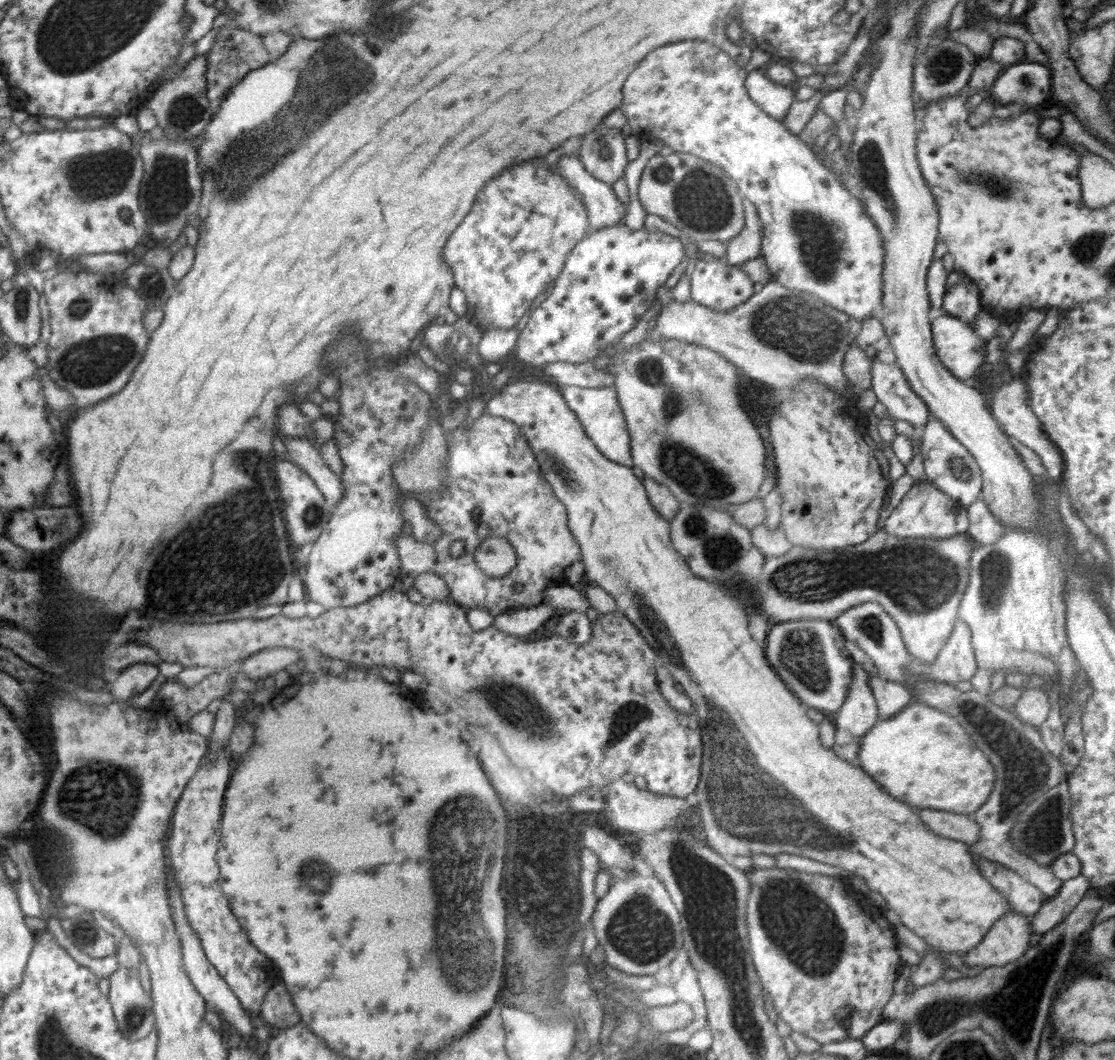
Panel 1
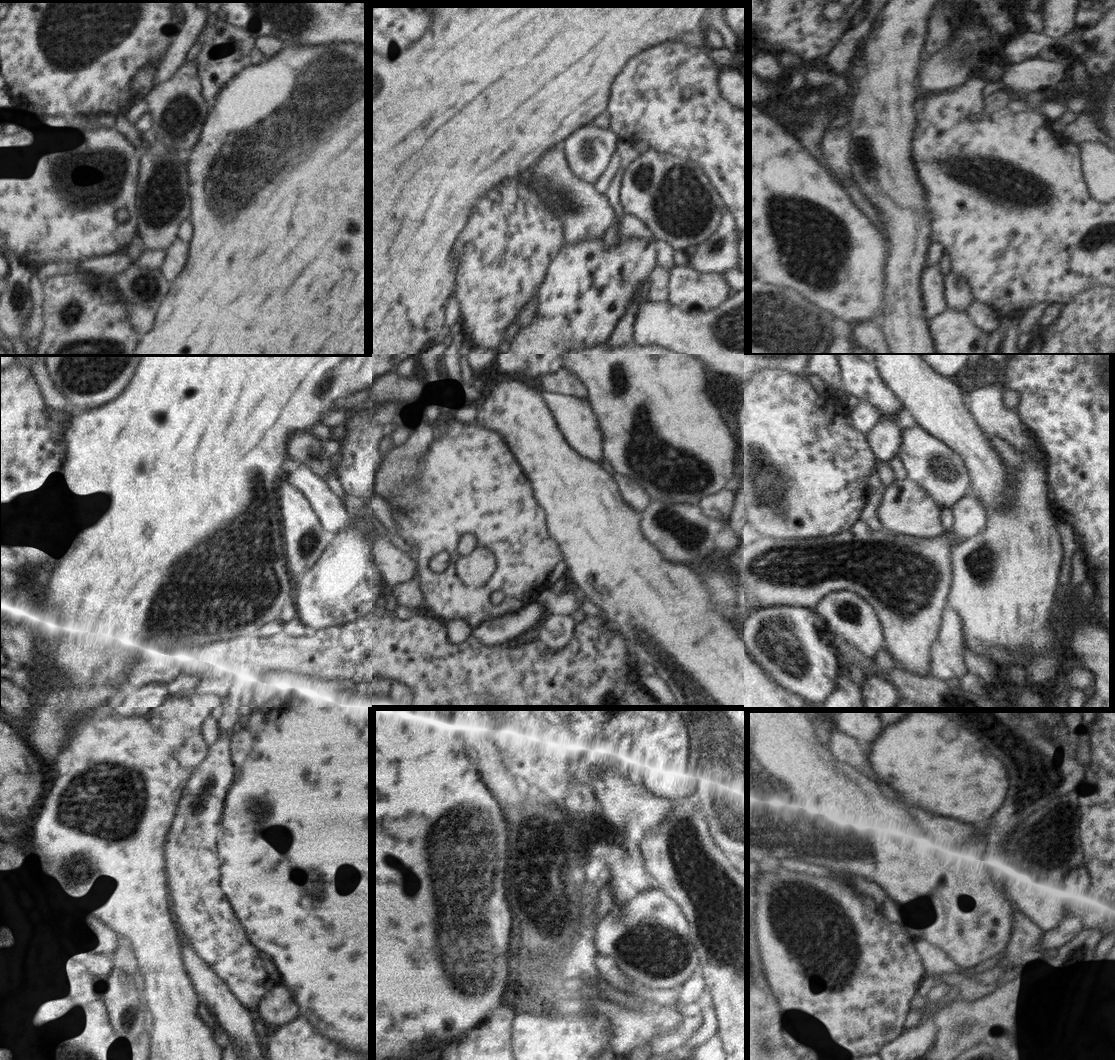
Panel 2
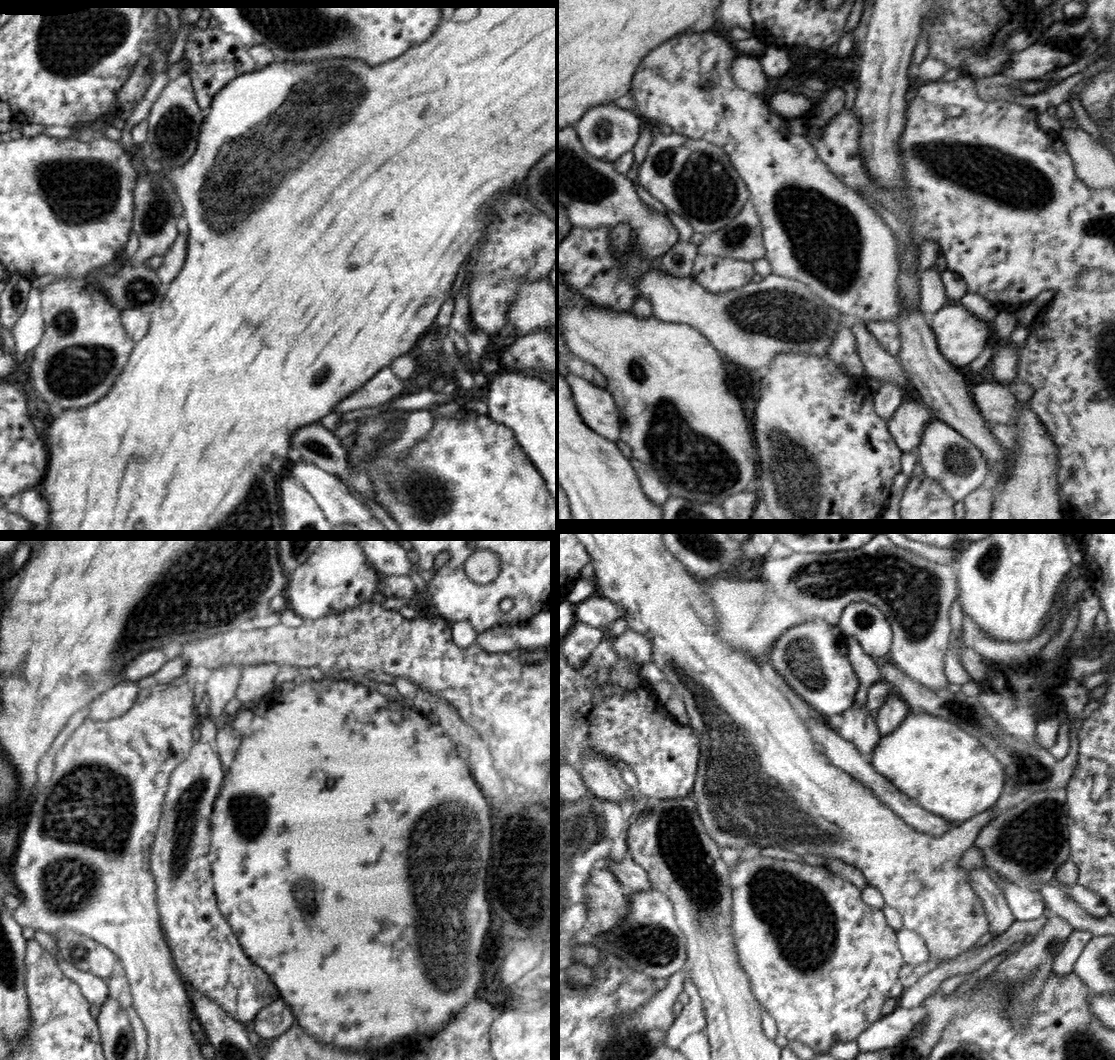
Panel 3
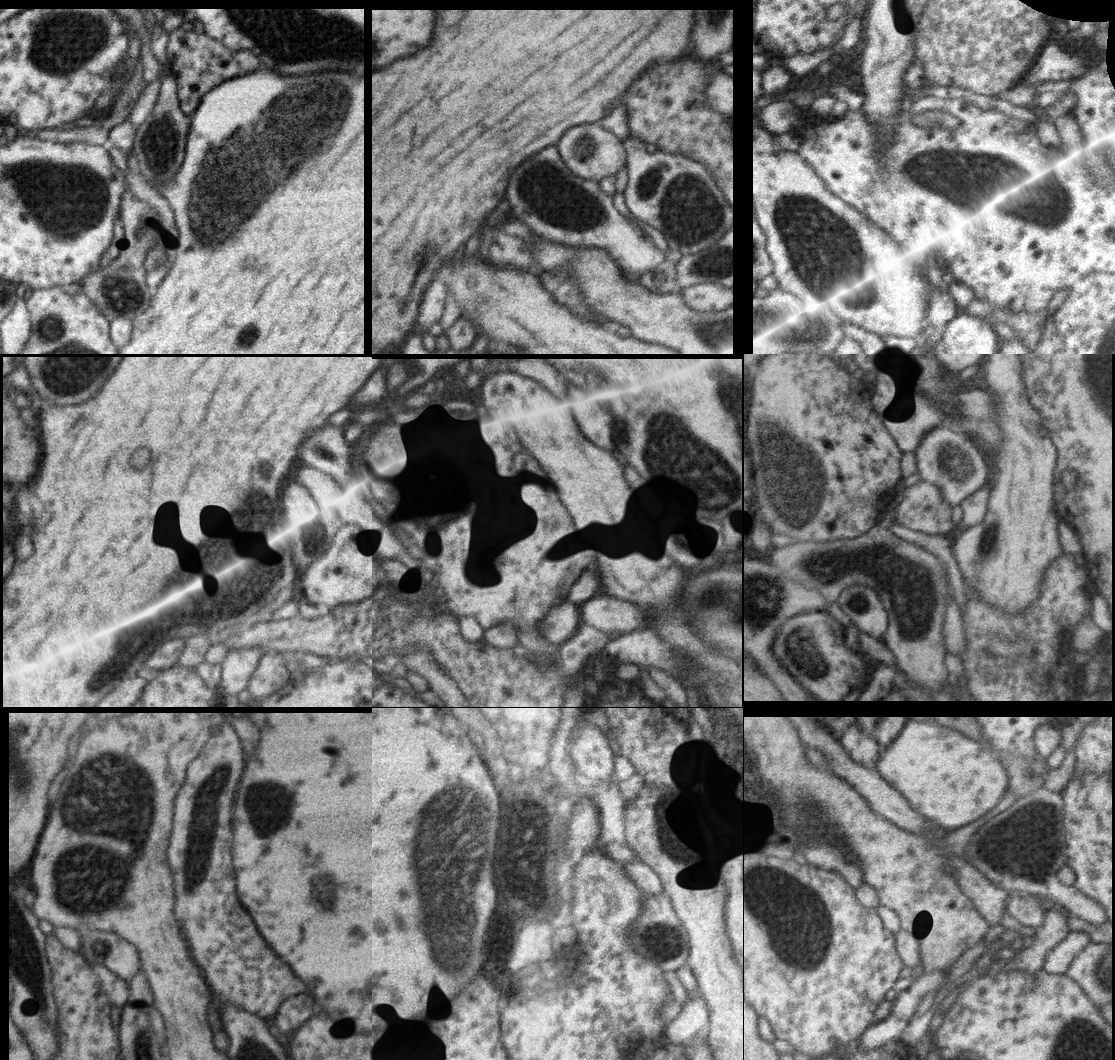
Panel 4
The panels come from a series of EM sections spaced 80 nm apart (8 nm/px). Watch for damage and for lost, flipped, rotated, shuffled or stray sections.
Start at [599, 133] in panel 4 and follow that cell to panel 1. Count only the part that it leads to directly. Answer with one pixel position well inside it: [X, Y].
[604, 153]

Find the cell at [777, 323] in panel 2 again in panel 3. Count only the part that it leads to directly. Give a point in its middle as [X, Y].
[749, 326]

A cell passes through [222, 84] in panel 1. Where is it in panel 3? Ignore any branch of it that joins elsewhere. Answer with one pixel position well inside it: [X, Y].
[215, 58]

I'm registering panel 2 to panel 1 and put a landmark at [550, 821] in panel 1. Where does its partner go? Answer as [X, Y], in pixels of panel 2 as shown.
[553, 830]

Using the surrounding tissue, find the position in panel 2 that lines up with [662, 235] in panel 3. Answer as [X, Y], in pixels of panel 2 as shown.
[640, 252]

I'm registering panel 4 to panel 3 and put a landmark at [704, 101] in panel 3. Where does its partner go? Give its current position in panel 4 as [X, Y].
[688, 124]

